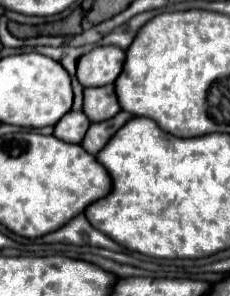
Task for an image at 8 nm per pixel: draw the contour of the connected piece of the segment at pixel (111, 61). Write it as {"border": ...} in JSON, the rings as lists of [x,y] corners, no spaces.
{"border":[[[97,46],[77,62],[77,80],[87,86],[113,84],[125,64],[125,52],[117,46]]]}

